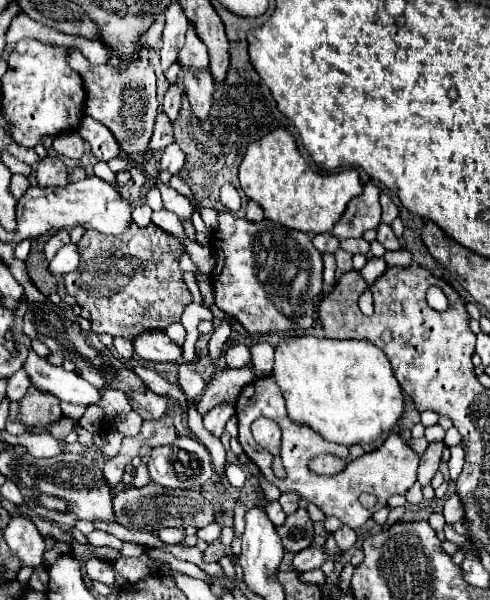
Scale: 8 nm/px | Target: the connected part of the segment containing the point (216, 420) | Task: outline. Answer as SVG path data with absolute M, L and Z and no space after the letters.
M223 403L223 405L217 405L215 409L211 409L209 413L203 415L203 425L205 429L215 435L215 437L221 437L223 431L225 431L225 423L227 419L233 415L233 405L231 403Z

